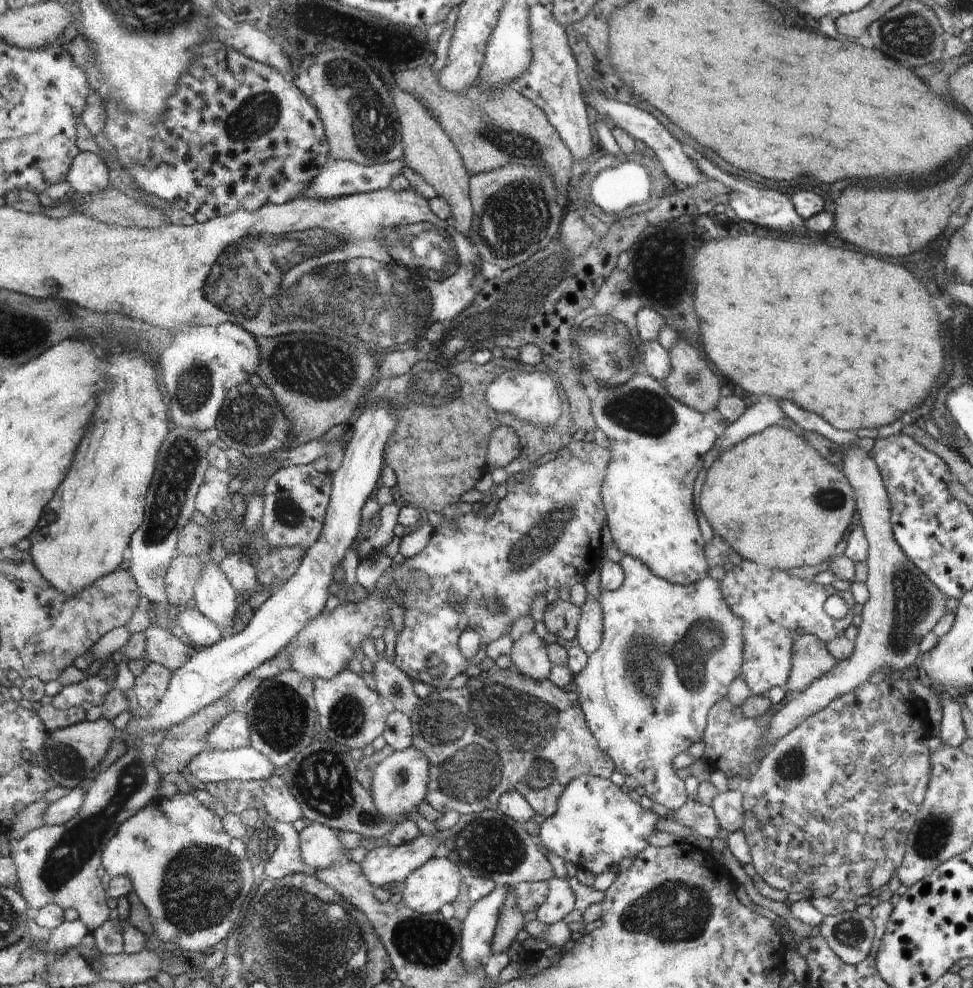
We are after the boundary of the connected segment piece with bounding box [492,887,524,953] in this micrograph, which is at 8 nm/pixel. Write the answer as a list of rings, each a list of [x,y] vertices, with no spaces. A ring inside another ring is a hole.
[[[508,887],[504,905],[499,914],[498,928],[495,930],[495,940],[492,941],[492,952],[506,952],[508,946],[516,940],[516,934],[524,928],[522,910],[516,902],[514,887]]]

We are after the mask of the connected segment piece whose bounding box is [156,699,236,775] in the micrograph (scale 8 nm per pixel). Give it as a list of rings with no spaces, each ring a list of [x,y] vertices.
[[[221,699],[218,703],[212,704],[208,706],[204,710],[204,712],[200,712],[195,716],[188,718],[186,722],[182,722],[182,724],[178,724],[178,726],[172,726],[166,733],[166,738],[163,740],[163,743],[160,745],[160,752],[158,753],[158,760],[156,760],[156,764],[158,764],[158,770],[163,775],[172,774],[172,772],[184,772],[185,768],[190,768],[193,760],[200,756],[202,752],[209,750],[209,740],[207,737],[210,736],[210,732],[222,722],[222,719],[228,714],[232,714],[232,712],[236,711],[236,708],[232,706],[232,704],[227,705],[226,699]]]

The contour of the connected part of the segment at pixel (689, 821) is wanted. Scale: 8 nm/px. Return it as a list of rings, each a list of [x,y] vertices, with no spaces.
[[[697,800],[687,801],[682,808],[674,811],[674,820],[688,826],[690,830],[698,832],[708,840],[716,838],[721,829],[712,807],[701,804]]]

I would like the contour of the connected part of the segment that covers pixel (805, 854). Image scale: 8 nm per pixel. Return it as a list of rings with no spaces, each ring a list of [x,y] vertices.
[[[890,674],[888,678],[878,682],[864,682],[850,694],[844,694],[836,698],[835,702],[813,714],[779,738],[766,751],[762,762],[755,767],[754,774],[750,776],[748,790],[742,800],[744,806],[744,824],[741,831],[744,833],[746,842],[750,846],[752,866],[768,886],[784,891],[787,894],[802,894],[804,899],[832,898],[842,901],[856,900],[860,896],[870,894],[872,890],[882,888],[896,868],[902,864],[904,854],[904,840],[916,820],[916,812],[924,800],[928,780],[930,780],[930,750],[928,750],[928,738],[932,736],[932,725],[925,702],[920,699],[908,686],[908,681],[901,679],[898,674]]]

